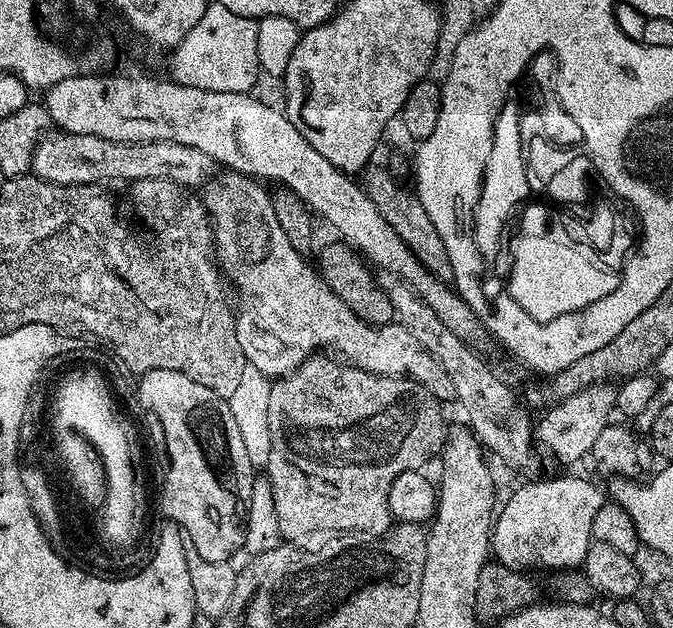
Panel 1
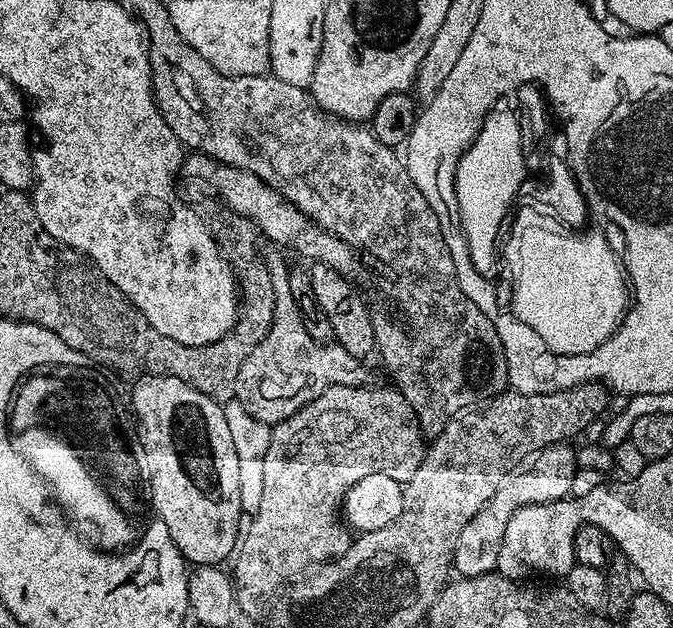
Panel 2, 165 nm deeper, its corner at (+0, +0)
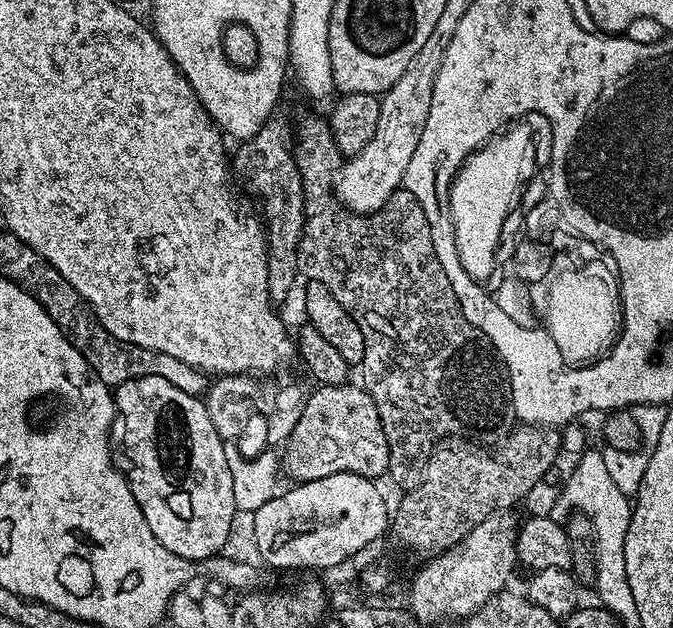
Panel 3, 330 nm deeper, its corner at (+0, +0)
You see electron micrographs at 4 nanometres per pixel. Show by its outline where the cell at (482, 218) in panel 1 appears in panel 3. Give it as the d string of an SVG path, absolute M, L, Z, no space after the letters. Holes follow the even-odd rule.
M518 128L510 132L500 142L486 142L486 150L478 150L478 158L472 164L460 164L454 168L456 172L448 178L445 191L445 211L448 211L449 227L452 227L452 243L456 252L457 263L461 271L471 282L490 282L490 268L504 268L504 252L508 248L508 230L516 228L522 232L524 206L518 198L518 172L522 174L530 164L530 136L526 128Z

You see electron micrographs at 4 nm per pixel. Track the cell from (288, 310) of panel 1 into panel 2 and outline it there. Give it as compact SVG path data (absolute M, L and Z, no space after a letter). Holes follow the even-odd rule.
M270 255L266 263L270 272L270 282L274 282L274 322L266 338L262 338L259 346L246 358L242 370L238 370L235 399L240 401L254 419L275 426L293 416L299 408L306 406L314 398L321 396L328 388L333 386L363 388L369 380L368 368L364 365L367 363L362 362L361 357L350 354L342 345L335 342L319 344L317 340L310 338L310 334L306 334L306 326L302 326L302 316L294 302L294 294L290 294L289 265L284 265L278 257Z

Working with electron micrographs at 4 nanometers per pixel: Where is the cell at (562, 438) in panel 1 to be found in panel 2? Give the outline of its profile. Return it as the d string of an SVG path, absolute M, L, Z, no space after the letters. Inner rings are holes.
M567 443L551 444L534 454L530 454L498 486L494 498L466 522L462 534L458 534L456 549L452 555L455 571L460 576L484 576L487 572L496 572L498 550L502 542L502 534L506 534L506 522L522 506L545 504L567 497L574 486L574 478L578 471L578 456L568 449Z

